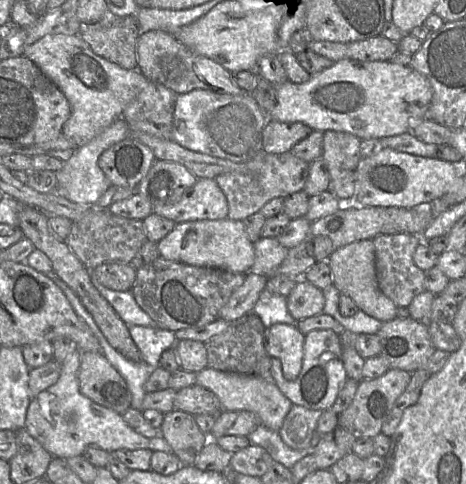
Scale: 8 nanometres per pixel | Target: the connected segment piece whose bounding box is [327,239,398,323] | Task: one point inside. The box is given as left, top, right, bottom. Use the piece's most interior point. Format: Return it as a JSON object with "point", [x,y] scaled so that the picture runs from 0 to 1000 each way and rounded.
{"point":[758,556]}

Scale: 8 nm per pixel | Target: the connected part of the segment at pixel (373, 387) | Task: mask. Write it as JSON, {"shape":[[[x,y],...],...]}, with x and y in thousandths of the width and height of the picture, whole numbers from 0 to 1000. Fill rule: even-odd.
{"shape":[[[839,760],[805,783],[777,785],[768,793],[753,835],[725,855],[725,880],[751,893],[764,907],[803,905],[818,895],[822,874],[835,860],[854,820],[867,810],[882,783],[882,771]]]}

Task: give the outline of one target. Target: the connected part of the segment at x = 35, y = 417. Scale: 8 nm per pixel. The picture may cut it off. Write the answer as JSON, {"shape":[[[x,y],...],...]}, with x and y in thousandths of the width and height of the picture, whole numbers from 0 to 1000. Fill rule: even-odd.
{"shape":[[[170,721],[148,731],[131,754],[124,787],[67,824],[56,853],[56,890],[114,944],[133,948],[176,942],[191,921],[234,936],[255,928],[367,936],[367,921],[343,897],[330,905],[305,901],[273,878],[260,855],[210,837],[172,810],[167,771],[174,731]]]}

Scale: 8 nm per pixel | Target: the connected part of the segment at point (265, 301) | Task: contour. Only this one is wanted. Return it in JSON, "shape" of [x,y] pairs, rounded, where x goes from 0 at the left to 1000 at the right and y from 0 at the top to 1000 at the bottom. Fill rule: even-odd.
{"shape":[[[567,597],[543,645],[562,661],[571,678],[592,667],[612,667],[637,674],[637,661],[629,657],[616,634],[616,614],[588,607]]]}

